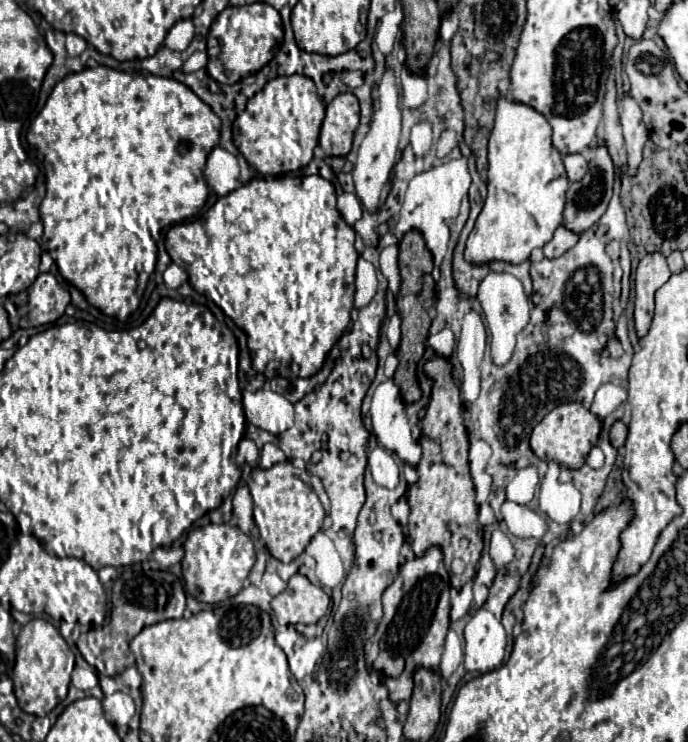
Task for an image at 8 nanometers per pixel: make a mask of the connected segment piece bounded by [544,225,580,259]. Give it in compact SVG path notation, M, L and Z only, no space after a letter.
M560 225L552 237L552 241L548 245L544 245L544 255L548 259L554 259L554 257L560 257L564 251L568 251L570 247L574 247L578 243L580 235L566 229L564 225Z

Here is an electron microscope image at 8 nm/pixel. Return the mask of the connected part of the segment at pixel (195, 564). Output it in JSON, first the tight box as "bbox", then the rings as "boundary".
{"bbox":[182,523,256,603],"boundary":[[[208,523],[190,531],[188,539],[184,541],[184,551],[186,555],[182,559],[182,575],[186,591],[204,603],[220,603],[234,597],[242,589],[242,583],[256,561],[250,537],[228,523]]]}

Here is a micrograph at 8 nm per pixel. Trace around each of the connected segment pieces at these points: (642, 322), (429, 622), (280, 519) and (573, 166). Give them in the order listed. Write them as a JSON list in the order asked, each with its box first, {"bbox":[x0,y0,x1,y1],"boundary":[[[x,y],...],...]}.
[{"bbox":[636,253,670,339],"boundary":[[[648,253],[636,269],[636,333],[642,339],[652,323],[654,293],[670,279],[666,257],[660,253]]]},{"bbox":[372,547,450,703],"boundary":[[[430,547],[422,557],[406,561],[394,583],[382,595],[384,617],[372,639],[384,641],[388,651],[394,655],[404,655],[406,667],[400,677],[384,677],[384,685],[390,691],[390,699],[400,703],[412,695],[412,675],[420,667],[438,669],[444,639],[450,627],[450,577],[444,567],[444,555],[440,547]]]},{"bbox":[248,461,326,563],"boundary":[[[286,461],[272,465],[272,469],[254,469],[248,487],[254,504],[254,521],[260,537],[266,543],[266,549],[282,563],[294,561],[306,549],[310,539],[322,529],[326,517],[312,485],[298,477],[292,463]]]},{"bbox":[564,153,586,181],"boundary":[[[570,153],[564,157],[564,167],[570,181],[580,181],[586,173],[586,159],[580,153]]]}]

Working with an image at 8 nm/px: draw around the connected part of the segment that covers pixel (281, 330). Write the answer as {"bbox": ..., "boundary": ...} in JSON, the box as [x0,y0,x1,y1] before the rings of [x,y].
{"bbox":[166,175,360,379],"boundary":[[[318,175],[252,179],[220,197],[198,219],[170,227],[166,233],[166,249],[170,257],[182,259],[176,264],[188,265],[186,270],[193,288],[216,301],[216,305],[244,329],[253,368],[266,373],[268,365],[278,365],[276,373],[286,379],[298,375],[310,377],[322,369],[328,353],[352,319],[356,291],[354,271],[360,257],[354,247],[356,233],[336,209],[334,185]]]}

